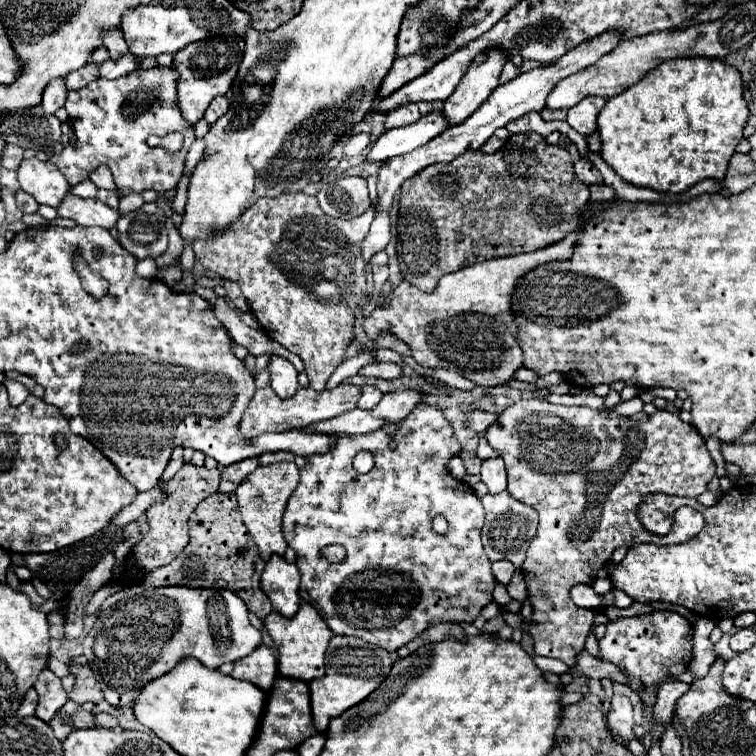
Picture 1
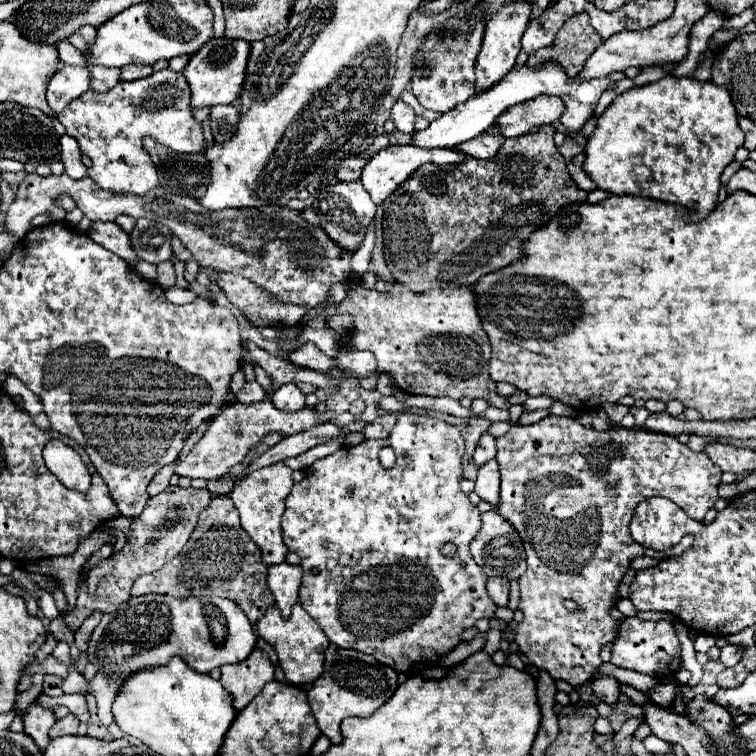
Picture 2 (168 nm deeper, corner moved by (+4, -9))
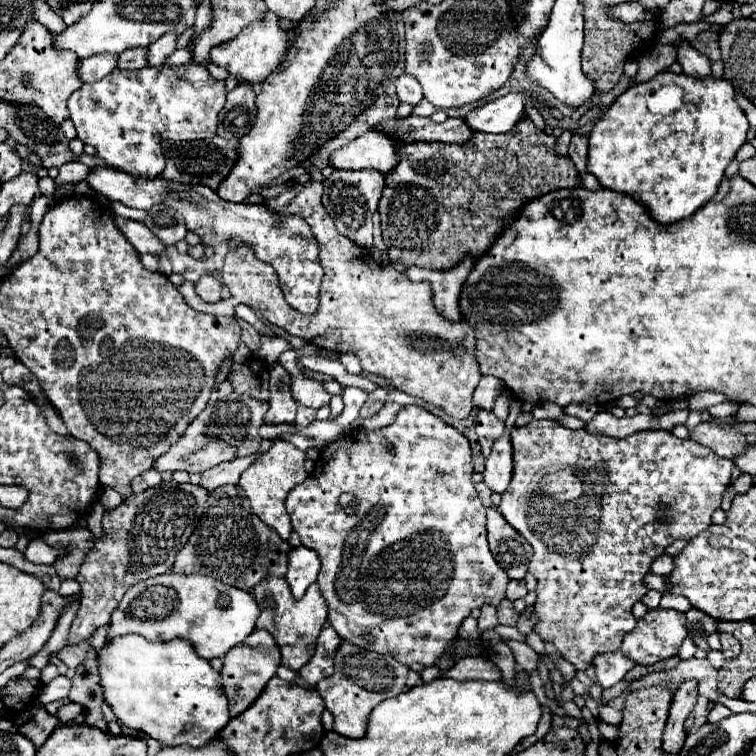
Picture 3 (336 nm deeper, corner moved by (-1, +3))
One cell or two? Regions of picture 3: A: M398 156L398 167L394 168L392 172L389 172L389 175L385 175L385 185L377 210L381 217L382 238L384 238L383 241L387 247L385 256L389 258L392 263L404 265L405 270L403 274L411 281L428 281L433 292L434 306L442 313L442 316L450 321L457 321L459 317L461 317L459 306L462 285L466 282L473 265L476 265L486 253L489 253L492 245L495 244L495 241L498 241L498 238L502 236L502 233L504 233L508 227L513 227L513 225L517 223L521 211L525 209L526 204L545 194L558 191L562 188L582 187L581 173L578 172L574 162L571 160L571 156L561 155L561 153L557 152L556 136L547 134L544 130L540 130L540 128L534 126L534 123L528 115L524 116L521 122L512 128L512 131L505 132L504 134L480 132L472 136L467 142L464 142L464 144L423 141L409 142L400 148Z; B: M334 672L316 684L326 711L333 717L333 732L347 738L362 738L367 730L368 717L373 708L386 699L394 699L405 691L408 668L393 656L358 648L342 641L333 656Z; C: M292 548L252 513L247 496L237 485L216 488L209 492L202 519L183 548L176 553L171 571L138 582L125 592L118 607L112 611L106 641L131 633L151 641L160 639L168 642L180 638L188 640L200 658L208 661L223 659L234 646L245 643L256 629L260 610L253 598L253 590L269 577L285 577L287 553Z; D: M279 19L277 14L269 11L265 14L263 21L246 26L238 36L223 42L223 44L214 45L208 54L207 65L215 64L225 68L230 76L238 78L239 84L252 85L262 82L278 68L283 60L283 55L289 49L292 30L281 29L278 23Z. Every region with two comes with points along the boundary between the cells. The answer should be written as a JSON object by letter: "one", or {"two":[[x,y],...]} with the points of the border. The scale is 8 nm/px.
{"A":{"two":[[473,264],[464,259],[458,266],[448,270],[431,270],[418,265],[405,267]]},"B":"one","C":{"two":[[171,571],[211,575],[233,587],[252,593]]},"D":"one"}

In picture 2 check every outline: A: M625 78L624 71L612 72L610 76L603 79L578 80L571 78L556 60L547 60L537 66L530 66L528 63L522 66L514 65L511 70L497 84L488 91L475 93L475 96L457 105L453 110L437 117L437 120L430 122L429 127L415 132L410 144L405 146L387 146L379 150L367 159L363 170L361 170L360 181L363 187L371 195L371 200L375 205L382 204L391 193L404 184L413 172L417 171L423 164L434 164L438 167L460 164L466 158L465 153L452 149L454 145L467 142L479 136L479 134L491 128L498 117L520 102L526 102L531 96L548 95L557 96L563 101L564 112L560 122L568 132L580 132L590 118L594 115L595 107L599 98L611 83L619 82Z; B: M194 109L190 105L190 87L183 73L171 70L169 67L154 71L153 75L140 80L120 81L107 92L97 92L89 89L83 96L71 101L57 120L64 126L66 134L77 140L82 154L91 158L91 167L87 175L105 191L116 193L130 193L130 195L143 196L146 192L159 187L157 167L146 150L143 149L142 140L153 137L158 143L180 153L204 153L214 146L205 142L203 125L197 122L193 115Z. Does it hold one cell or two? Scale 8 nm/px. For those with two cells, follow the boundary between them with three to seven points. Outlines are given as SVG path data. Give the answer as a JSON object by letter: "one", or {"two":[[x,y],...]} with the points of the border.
{"A":{"two":[[410,144],[426,148],[448,147],[451,149]]},"B":"one"}

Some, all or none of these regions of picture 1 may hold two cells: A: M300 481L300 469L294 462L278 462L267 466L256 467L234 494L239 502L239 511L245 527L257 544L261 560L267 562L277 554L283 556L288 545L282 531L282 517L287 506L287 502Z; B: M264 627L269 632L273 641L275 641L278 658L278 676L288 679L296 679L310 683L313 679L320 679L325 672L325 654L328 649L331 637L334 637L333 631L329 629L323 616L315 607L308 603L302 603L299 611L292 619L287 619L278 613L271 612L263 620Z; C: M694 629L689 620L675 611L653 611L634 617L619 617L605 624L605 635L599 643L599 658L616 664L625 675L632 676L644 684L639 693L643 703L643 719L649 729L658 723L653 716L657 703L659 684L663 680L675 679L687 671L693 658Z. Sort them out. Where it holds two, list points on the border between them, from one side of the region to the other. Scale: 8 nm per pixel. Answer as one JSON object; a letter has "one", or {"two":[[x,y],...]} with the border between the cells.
{"A":"one","B":"one","C":"one"}

